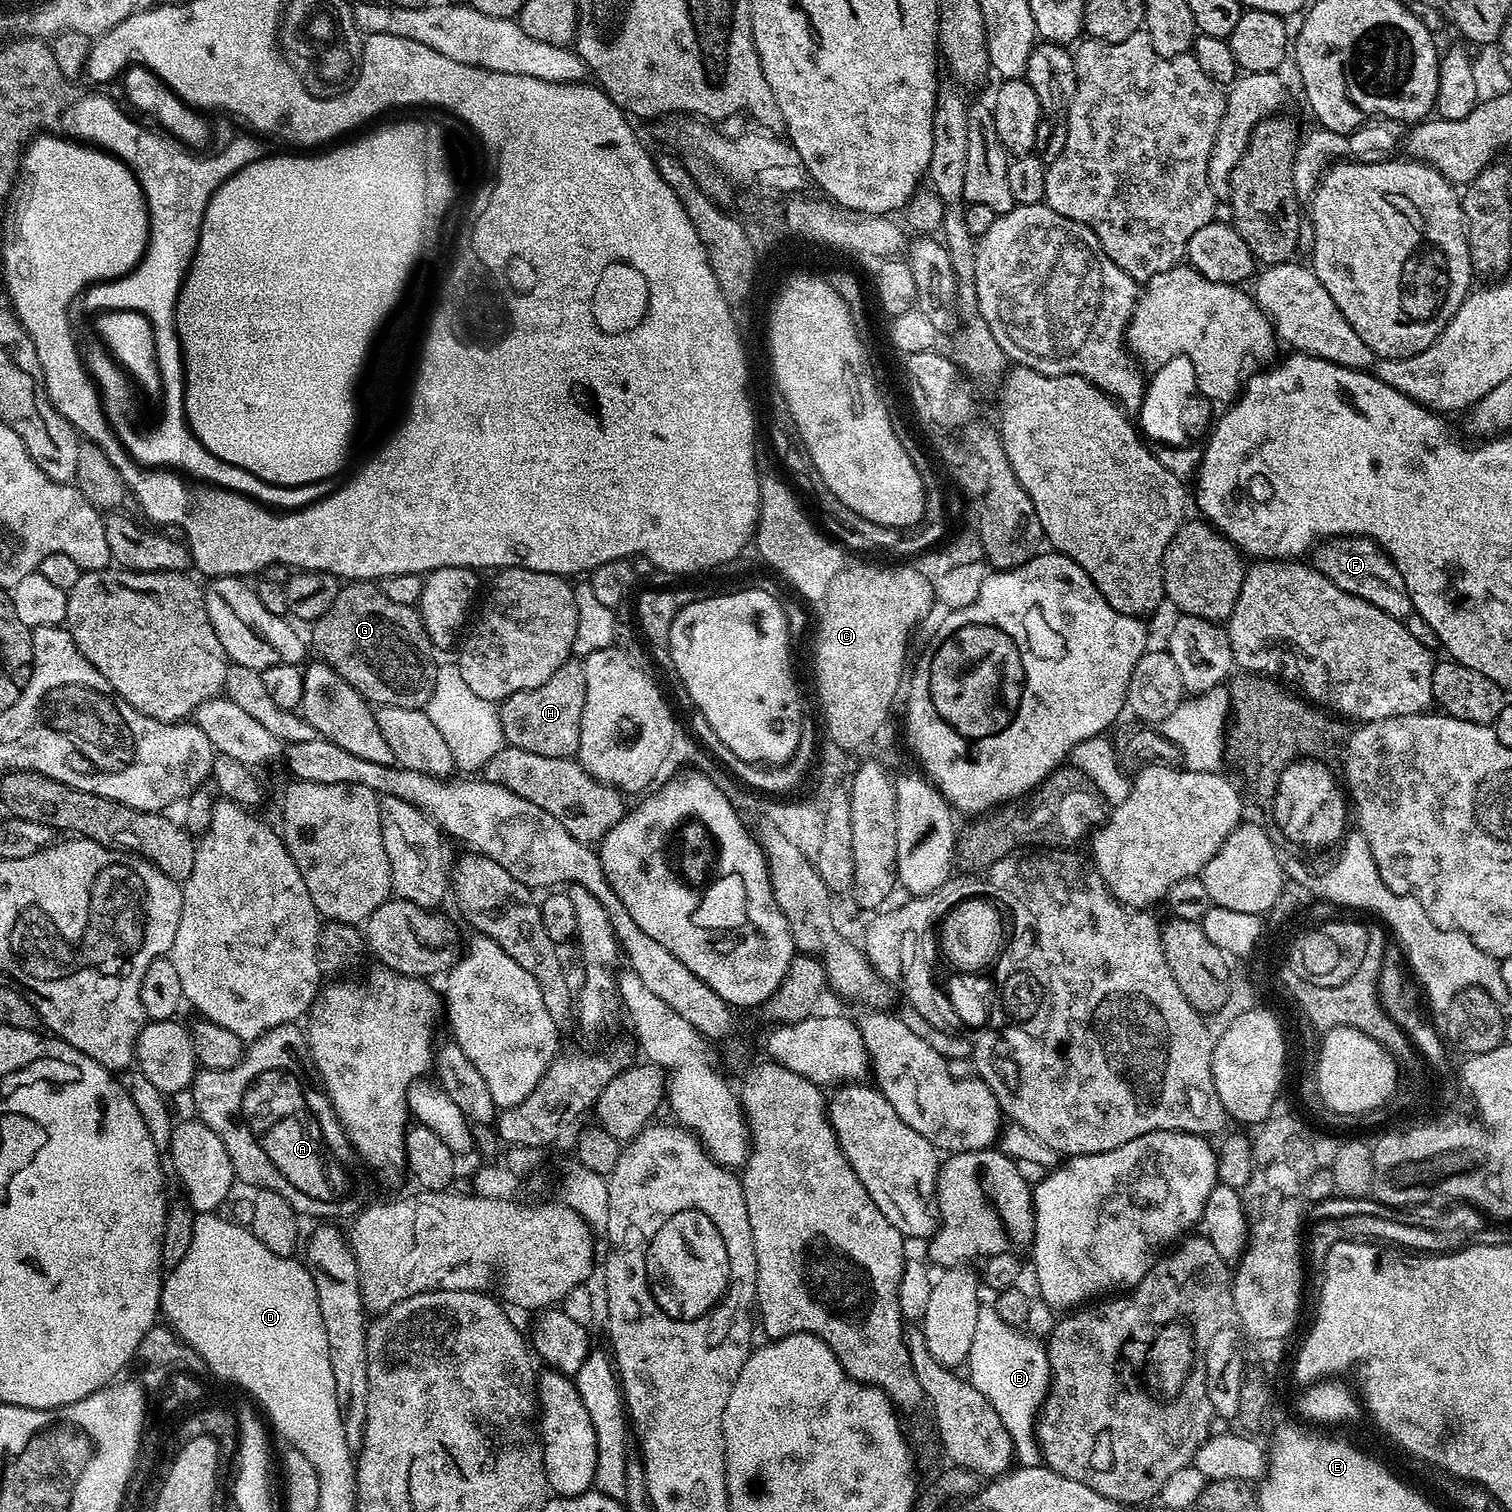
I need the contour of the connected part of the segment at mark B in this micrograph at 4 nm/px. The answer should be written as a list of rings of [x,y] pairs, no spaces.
[[[981,1303],[974,1342],[970,1342],[966,1361],[966,1379],[976,1387],[978,1394],[986,1398],[986,1402],[990,1402],[990,1406],[994,1406],[994,1410],[998,1410],[998,1418],[1002,1418],[1002,1426],[1006,1426],[1006,1434],[1012,1439],[1015,1459],[1025,1468],[1039,1468],[1042,1457],[1040,1443],[1036,1440],[1035,1422],[1052,1375],[1047,1347],[1026,1333],[1002,1322],[995,1303]]]

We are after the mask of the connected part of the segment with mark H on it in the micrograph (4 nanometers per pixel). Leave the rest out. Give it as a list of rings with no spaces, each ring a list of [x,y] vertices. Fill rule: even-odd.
[[[570,658],[542,686],[534,690],[522,690],[499,701],[498,711],[502,722],[502,734],[513,748],[530,750],[530,754],[542,754],[546,758],[572,758],[580,745],[580,719],[586,698],[586,674],[579,659]]]

